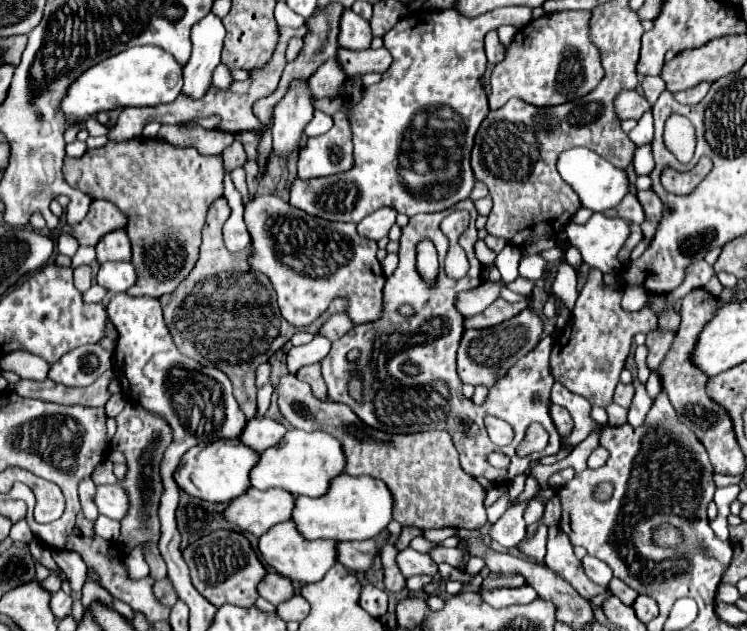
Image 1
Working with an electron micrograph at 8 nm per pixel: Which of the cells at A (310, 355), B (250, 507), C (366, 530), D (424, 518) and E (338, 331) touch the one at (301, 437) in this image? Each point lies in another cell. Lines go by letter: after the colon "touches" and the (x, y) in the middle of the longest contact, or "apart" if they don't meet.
A: apart
B: touches (275, 487)
C: touches (325, 492)
D: touches (331, 435)
E: apart

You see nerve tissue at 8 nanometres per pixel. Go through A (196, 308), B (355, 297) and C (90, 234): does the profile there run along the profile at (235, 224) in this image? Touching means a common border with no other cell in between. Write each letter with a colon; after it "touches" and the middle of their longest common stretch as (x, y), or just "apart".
A: touches (223, 226)
B: touches (246, 226)
C: apart

